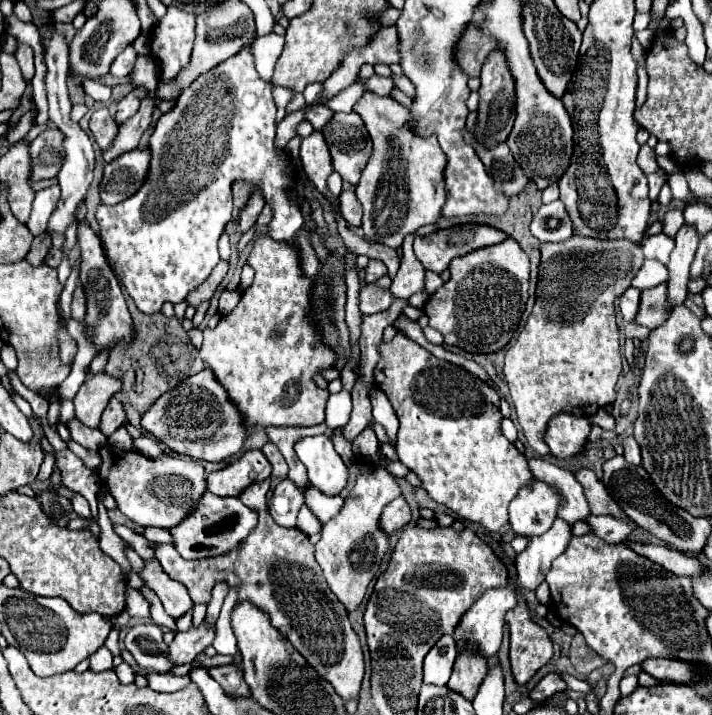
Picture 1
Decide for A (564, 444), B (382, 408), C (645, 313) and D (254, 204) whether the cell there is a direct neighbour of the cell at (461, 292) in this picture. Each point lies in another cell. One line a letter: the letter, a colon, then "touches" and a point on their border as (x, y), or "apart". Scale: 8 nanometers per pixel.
A: apart
B: apart
C: apart
D: apart

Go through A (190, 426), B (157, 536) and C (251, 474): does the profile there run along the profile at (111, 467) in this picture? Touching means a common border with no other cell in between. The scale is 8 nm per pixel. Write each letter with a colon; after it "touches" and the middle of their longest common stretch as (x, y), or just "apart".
A: touches (190, 457)
B: touches (156, 527)
C: touches (205, 483)

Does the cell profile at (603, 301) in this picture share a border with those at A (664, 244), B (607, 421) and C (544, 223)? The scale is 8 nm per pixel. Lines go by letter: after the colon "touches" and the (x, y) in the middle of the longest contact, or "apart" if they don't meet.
A: touches (642, 251)
B: touches (596, 412)
C: touches (557, 241)

